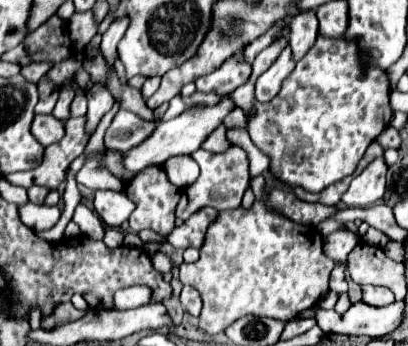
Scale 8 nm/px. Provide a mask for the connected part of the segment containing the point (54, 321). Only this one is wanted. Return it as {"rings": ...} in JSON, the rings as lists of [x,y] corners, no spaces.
{"rings":[[[61,303],[53,309],[53,313],[49,317],[43,317],[41,319],[41,327],[45,329],[51,329],[51,327],[57,327],[57,325],[63,325],[63,323],[71,323],[75,319],[79,319],[81,315],[85,315],[87,311],[81,311],[81,309],[75,309],[71,303]]]}

